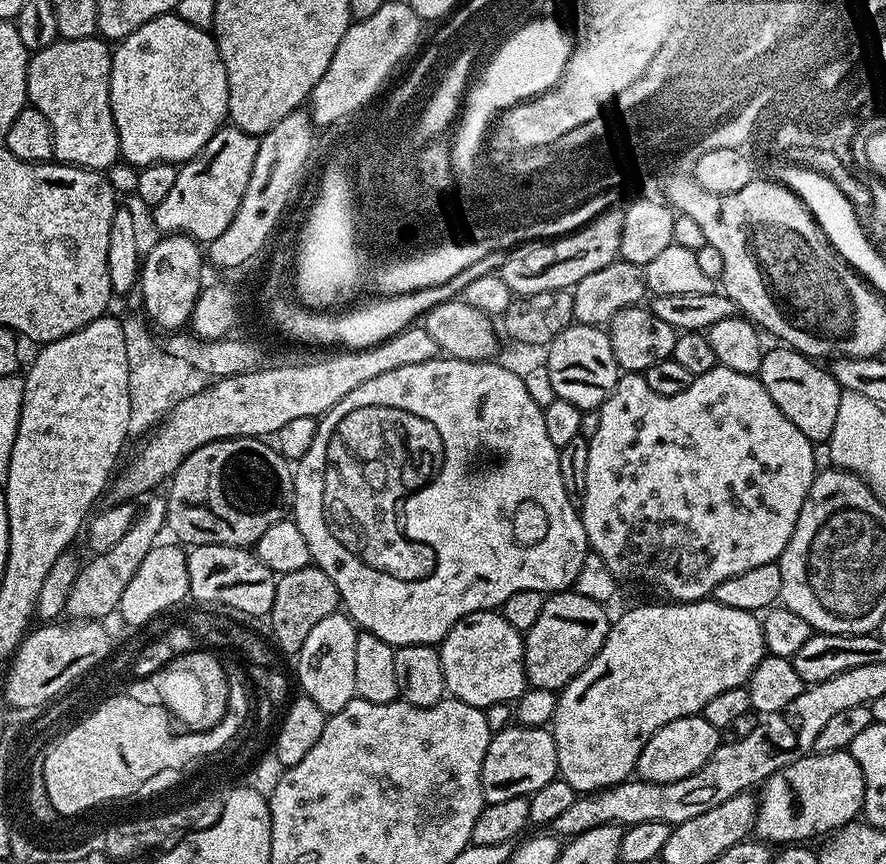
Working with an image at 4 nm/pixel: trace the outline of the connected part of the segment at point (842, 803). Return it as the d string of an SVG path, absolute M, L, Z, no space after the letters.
M851 751L817 752L795 760L790 766L778 770L763 785L758 796L755 835L772 846L787 846L797 842L812 842L815 836L827 837L861 815L864 806L864 779L858 762Z

